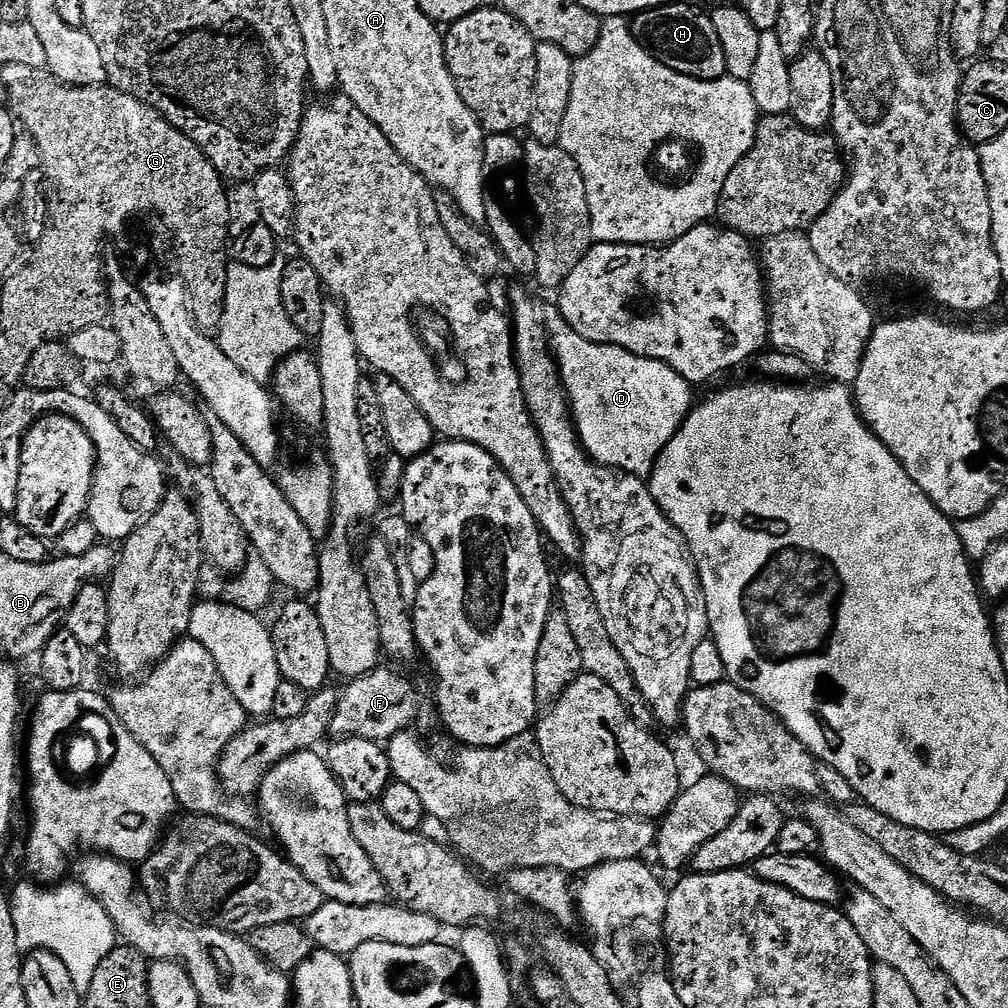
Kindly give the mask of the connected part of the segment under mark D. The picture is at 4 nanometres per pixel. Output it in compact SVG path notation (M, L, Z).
M559 318L553 320L553 324L549 323L546 328L550 337L550 351L554 357L555 367L558 369L564 394L568 398L568 407L570 409L572 423L576 429L576 435L580 438L581 448L587 452L589 460L593 460L596 464L601 464L604 468L610 468L630 476L647 477L649 473L651 473L652 468L656 465L656 459L660 457L660 451L667 446L670 442L670 438L674 438L674 434L684 425L684 419L687 418L689 412L692 411L694 407L694 399L692 400L692 392L694 392L693 385L685 382L670 366L666 366L666 362L639 356L633 352L628 352L625 348L619 348L613 344L595 344L579 336L564 320Z

